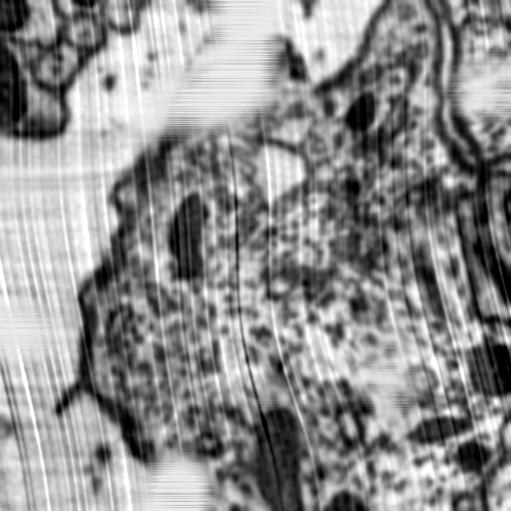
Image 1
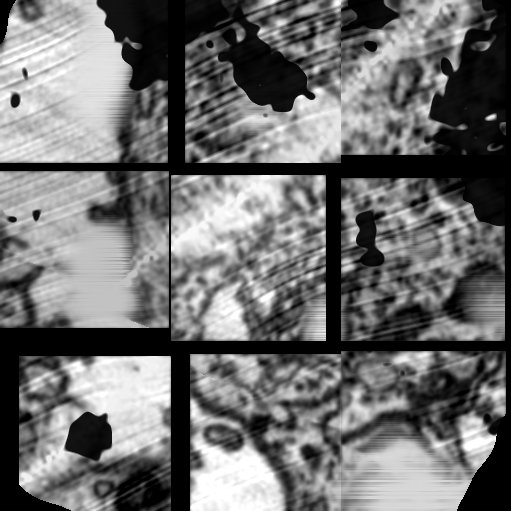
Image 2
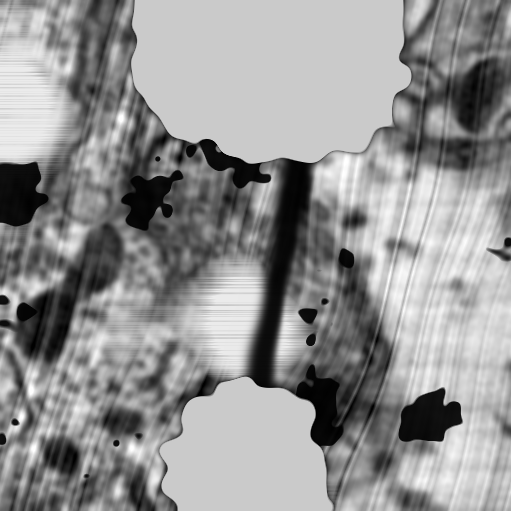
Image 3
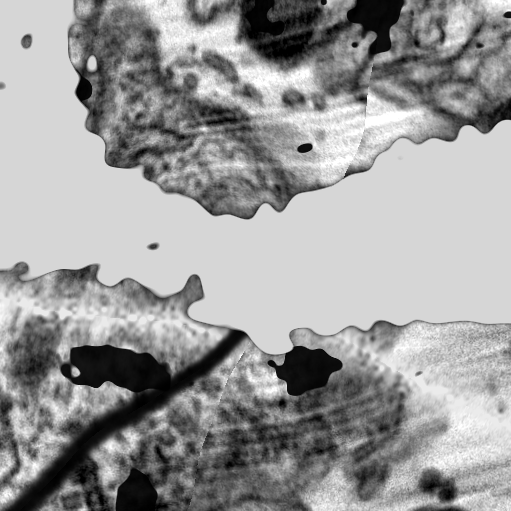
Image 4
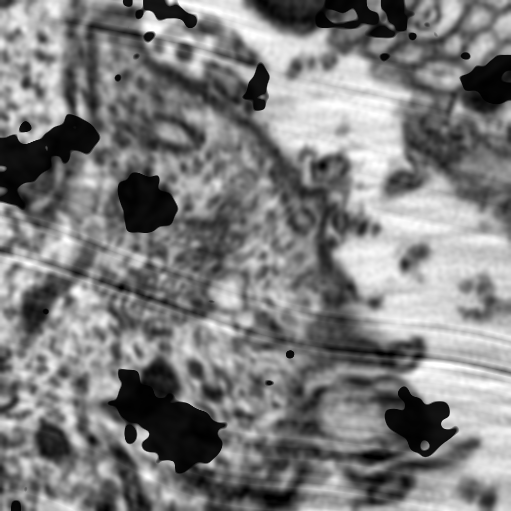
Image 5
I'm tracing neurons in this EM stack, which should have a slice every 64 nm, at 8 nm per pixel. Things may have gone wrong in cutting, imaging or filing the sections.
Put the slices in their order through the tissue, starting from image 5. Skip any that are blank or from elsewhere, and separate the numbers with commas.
5, 4, 3, 2, 1

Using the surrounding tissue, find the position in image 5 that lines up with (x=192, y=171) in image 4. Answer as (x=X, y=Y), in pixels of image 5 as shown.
(x=208, y=175)

